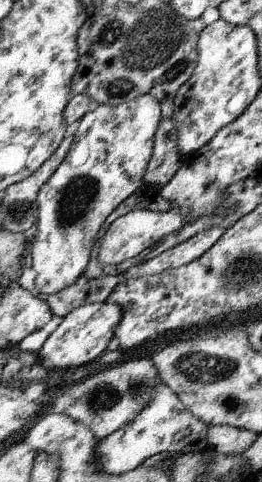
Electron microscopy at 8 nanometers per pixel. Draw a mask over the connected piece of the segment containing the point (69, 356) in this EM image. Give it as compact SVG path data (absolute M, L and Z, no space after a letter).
M96 302L84 304L71 311L58 329L50 335L43 351L40 353L44 363L50 369L70 369L70 367L80 367L96 357L100 357L103 351L107 351L108 344L115 334L116 327L123 317L123 310L118 304L106 302Z

